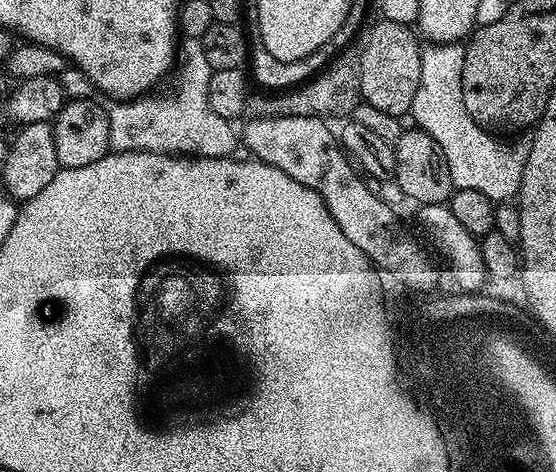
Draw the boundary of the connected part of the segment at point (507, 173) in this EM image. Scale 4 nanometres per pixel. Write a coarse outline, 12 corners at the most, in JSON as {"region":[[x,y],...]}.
{"region":[[422,46],[411,119],[454,188],[520,196],[529,152],[500,147],[463,105],[465,48]]}

